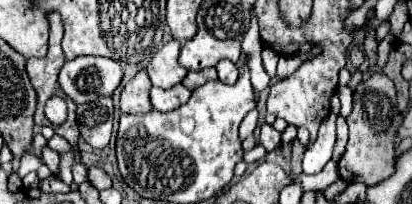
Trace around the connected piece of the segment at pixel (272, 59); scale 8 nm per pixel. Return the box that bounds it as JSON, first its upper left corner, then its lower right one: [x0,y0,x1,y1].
[261,48,280,77]

